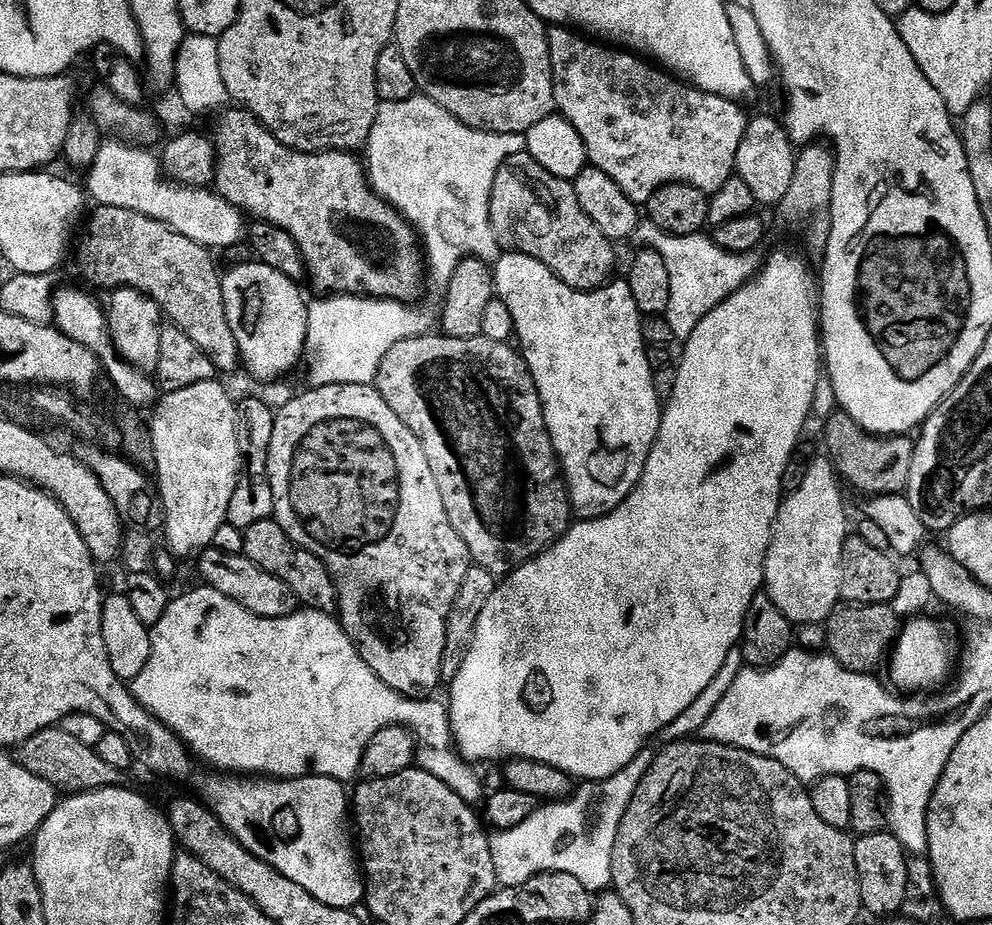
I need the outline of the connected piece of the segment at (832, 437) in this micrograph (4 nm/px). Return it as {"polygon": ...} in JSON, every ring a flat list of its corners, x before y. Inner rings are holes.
{"polygon":[[839,410,823,421,824,444,826,455,832,461,837,476,845,485,848,484,869,496,890,496,900,494,907,489,910,478,910,462,916,449,915,443,907,435,876,436,868,432,854,418],[909,439,909,440,908,440]]}

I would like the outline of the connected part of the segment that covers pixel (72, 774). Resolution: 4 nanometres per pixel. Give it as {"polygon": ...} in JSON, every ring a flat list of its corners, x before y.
{"polygon":[[63,726,47,728,38,734,34,734,34,738,26,738,26,742,22,742,14,749,14,759,17,764,22,765,26,770,30,770,30,774,50,782,60,794,114,788,122,780,122,774,118,770,112,769,104,759,98,758,93,745,78,742,78,738,66,734]]}

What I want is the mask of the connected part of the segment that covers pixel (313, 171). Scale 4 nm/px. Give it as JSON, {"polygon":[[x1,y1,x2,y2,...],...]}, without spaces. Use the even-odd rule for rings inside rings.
{"polygon":[[224,110,219,113,218,119,220,121,217,122,216,134,214,133,215,141,218,143,214,183,216,195,222,197,226,202,230,202,230,206,239,208,241,213,247,214,249,217,251,217,250,215,256,216,252,218,286,230,286,234,290,234,290,238,294,238,294,242,298,242,298,250,302,250,307,283,312,283,320,291,317,293,371,296,378,300,398,300,401,304,412,304,419,301,416,299,424,292,424,280,426,284,426,260,422,255,418,237,412,225,373,191,368,182,365,165,362,163,361,157,360,160,358,158,359,155,351,152,296,152,282,142,278,142,278,138,274,138,274,134,270,134,270,130,266,130,264,125,254,119,248,112,243,110,228,111]]}

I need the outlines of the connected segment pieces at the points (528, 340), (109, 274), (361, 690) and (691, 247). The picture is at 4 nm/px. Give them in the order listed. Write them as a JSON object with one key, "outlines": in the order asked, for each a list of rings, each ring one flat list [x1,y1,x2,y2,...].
{"outlines":[[[504,252,494,261,492,283,495,295,504,303,506,310,510,310,510,318,514,322,515,343,518,345,520,355,524,357,526,366,532,371,532,377,538,386,538,394,544,407,548,433,552,439,556,456,560,459,564,482,568,486,568,496,572,500,572,511,580,520,597,520,599,516,613,512,632,493,634,486,642,478,646,458,658,438,658,430,660,429,662,397,655,393,654,364,648,361,647,354,649,355,649,353,646,351,646,345,642,338,642,326,640,325,642,317,638,310,638,302,634,302,634,294,630,294,627,279,613,279,604,287,594,289,593,292,575,292,546,266,542,266,542,262,538,262,521,252]],[[100,206,95,210,97,212,93,216,91,213,87,217,82,235,74,248,81,278,96,288,108,288,107,290,133,288,146,294,151,300,158,302,163,315,171,323,176,324,178,330,182,330,182,334,187,334,202,349,202,354,210,358,210,362,214,362,217,373,232,372,236,364,238,368,241,363,240,351,234,342,234,334,226,318,224,281,221,273,219,271,216,273,216,264,212,261,213,253,207,248,198,246,198,242,190,242,190,238,182,238,182,234,170,230,170,226,154,218,146,218,146,214,122,210,118,206]],[[199,586,193,592,180,596,169,603,166,614,152,627,152,649,150,650,150,662,146,662,146,670,138,674,134,681,138,689,138,699,143,708,147,708,152,716,156,716,180,739,192,753,197,761,205,760,213,764,213,769,224,774,263,774,268,778,279,778,282,780,293,780,295,776,329,776,341,782,355,781,357,779,360,763,364,757,366,746,386,726,398,725,408,728,416,737,416,764,423,772,434,774,434,778,442,778,458,798,466,803,476,806,485,799,486,791,480,785,480,776,475,772,473,765,463,759,456,751,456,739,452,737,452,723,448,713,447,703,437,698,417,698,398,694,366,666,364,659,358,654,355,644,344,632,339,619,335,615,326,612,314,612,311,610,297,610,290,613,286,618,258,618,250,614,238,602,226,598,226,594,218,594,218,590,207,586]],[[647,218,641,219,636,228,634,240,638,242,637,245,640,248,652,248,658,254,662,254,662,262,666,262,666,270,670,270,670,306,666,313,666,319,670,322,670,330,674,330,674,338,677,342,688,340,690,334,694,334,694,326,698,326,698,322,702,322,702,318,706,318,706,314,710,314,710,310,714,310,719,304,726,302,726,298,730,298,730,294,737,292,762,267,762,260,759,260,756,252,743,252,742,254,727,252,722,250,722,246,715,244,711,235,708,234,671,236,658,230,658,226,654,226,652,221]]]}

